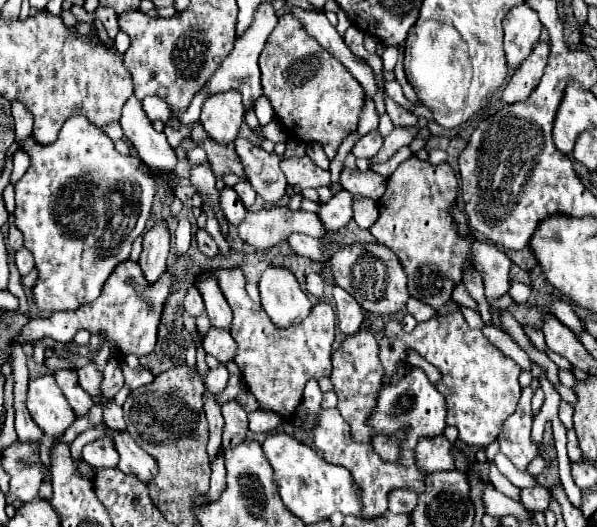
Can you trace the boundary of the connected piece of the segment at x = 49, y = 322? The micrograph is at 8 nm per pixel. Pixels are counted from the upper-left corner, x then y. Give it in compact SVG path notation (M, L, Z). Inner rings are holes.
M123 261L121 265L117 265L117 269L113 269L113 273L109 275L109 281L105 281L103 291L99 295L97 301L81 305L81 309L69 311L69 313L53 313L51 317L43 319L31 319L21 335L17 337L19 343L35 343L41 337L51 337L59 343L69 343L73 339L73 335L77 333L77 329L87 329L89 333L101 335L101 331L105 333L105 339L109 343L115 345L119 355L149 355L155 349L157 343L157 329L161 323L161 313L163 307L169 299L169 295L173 293L173 287L177 283L177 277L173 271L165 271L159 281L155 281L153 285L149 285L145 281L145 275L141 273L141 267L137 265L137 261ZM135 325L135 333L129 335L127 327Z

